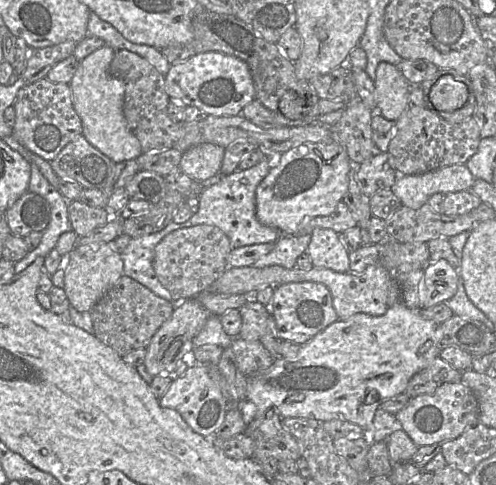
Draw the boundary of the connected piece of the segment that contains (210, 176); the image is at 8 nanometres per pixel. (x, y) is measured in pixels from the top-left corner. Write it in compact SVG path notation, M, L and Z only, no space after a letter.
M202 143L198 144L196 146L191 147L187 151L185 151L182 154L180 163L179 163L179 168L187 174L189 177L194 179L195 181L198 181L200 183L209 183L218 178L219 176L225 176L225 175L219 175L220 169L221 169L221 164L223 161L223 156L224 156L224 151L225 149L219 145L213 144L213 143Z

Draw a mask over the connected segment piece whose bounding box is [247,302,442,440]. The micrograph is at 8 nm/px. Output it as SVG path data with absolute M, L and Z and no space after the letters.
M399 302L389 307L381 316L357 313L346 320L337 320L301 345L292 358L277 358L268 369L247 378L247 402L251 404L253 417L263 416L274 409L282 418L297 417L348 421L359 425L372 440L373 418L381 403L404 393L409 380L427 367L442 347L436 339L436 325L419 314L419 309Z

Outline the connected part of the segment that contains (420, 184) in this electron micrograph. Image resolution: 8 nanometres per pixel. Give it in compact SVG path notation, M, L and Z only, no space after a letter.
M455 164L423 174L399 176L391 190L403 206L418 209L431 195L470 190L474 181L465 164Z

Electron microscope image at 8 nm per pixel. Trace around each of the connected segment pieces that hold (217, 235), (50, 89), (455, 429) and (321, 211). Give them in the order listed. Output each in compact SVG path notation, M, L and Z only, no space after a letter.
M199 224L177 229L166 235L155 247L153 268L162 286L169 291L174 304L195 298L211 288L228 268L231 244L218 227Z
M41 78L22 87L15 98L14 137L34 154L51 162L60 151L83 132L82 121L75 111L71 88L67 83L55 83Z
M444 383L430 394L411 398L398 413L397 427L400 427L419 447L442 444L459 437L469 424L476 423L479 415L478 400L473 391L460 383Z
M337 142L330 143L303 143L299 146L290 148L288 151L281 154L278 164L271 168L267 176L259 183L255 192L256 201L256 216L257 219L264 225L278 229L282 235L295 235L300 227L308 220L315 217L330 215L336 208L337 204L343 199L348 189L348 173L351 167L356 163L351 163L345 149Z

